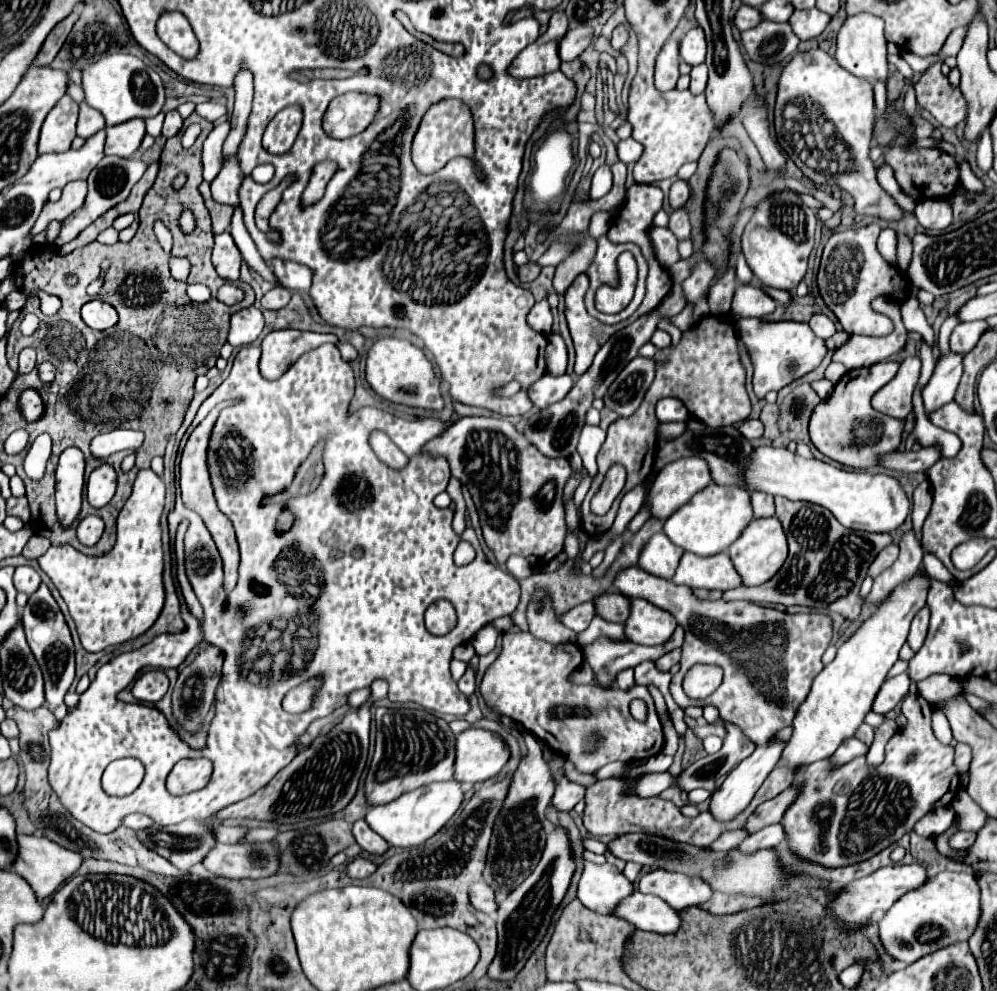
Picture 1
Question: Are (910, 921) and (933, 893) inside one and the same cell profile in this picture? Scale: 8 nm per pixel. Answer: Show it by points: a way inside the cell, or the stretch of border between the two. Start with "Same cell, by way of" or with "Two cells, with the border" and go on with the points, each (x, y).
Same cell, by way of (927, 911)

